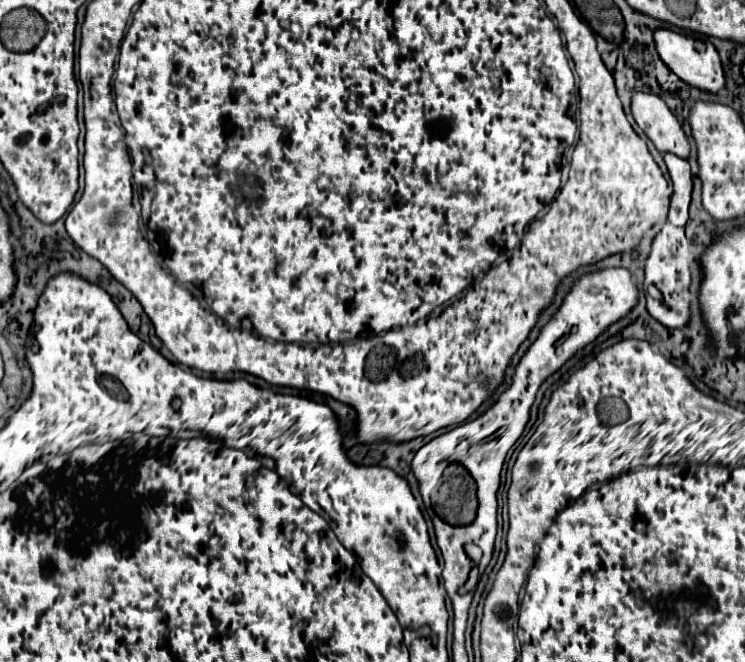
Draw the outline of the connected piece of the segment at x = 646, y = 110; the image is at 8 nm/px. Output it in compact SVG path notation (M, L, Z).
M635 92L631 102L631 112L639 128L647 134L647 138L655 144L661 154L675 154L679 158L689 158L689 140L679 124L677 116L669 110L669 106L655 94Z

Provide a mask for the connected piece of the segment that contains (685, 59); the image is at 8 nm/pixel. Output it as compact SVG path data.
M657 30L655 32L655 44L661 60L667 64L667 68L677 74L683 82L687 82L693 88L699 88L701 92L719 94L725 88L725 74L721 66L721 58L717 50L711 46L711 42L693 40L689 36L677 34L673 30Z

